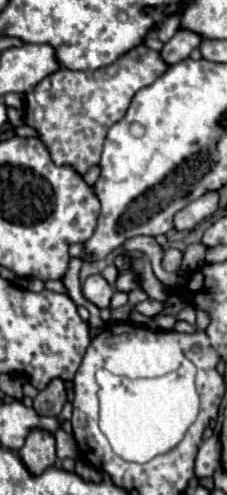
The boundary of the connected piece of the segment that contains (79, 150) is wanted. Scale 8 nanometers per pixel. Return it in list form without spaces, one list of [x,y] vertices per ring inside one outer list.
[[[145,44],[129,50],[115,64],[99,70],[75,72],[61,68],[39,82],[27,96],[25,124],[39,132],[39,140],[47,146],[47,152],[57,166],[69,166],[85,176],[91,166],[99,164],[107,130],[123,118],[131,98],[165,74],[169,64],[163,56],[143,46]]]

